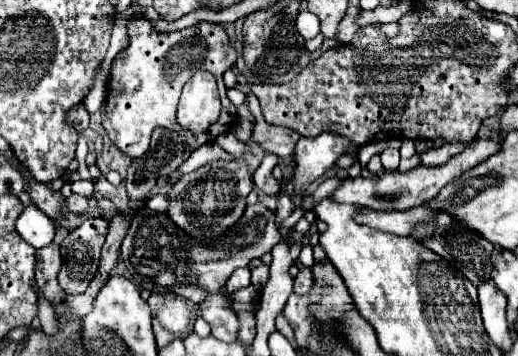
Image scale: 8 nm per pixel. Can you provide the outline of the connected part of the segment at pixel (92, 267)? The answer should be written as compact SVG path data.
M102 217L86 219L72 229L60 243L62 269L58 275L60 287L70 293L84 293L94 279L100 263L100 251L106 241L108 221Z

